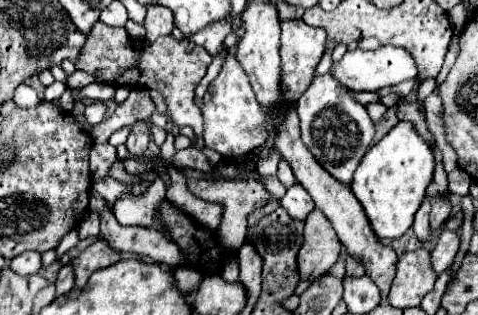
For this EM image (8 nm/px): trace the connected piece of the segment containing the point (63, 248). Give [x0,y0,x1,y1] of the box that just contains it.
[56,229,80,259]

